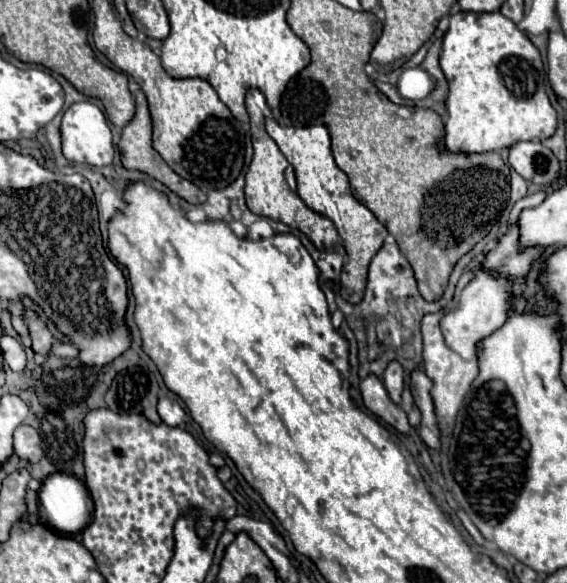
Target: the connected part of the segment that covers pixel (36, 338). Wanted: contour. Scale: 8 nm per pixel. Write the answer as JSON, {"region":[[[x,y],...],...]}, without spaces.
{"region":[[[27,312],[25,324],[29,326],[33,351],[38,354],[43,354],[43,356],[47,356],[51,344],[55,342],[55,338],[51,336],[51,332],[49,332],[49,330],[45,328],[45,324],[43,324],[37,316],[33,316],[31,312]]]}

